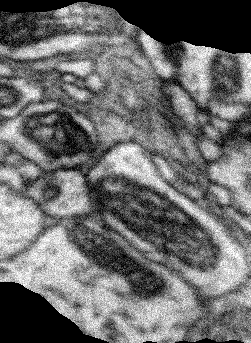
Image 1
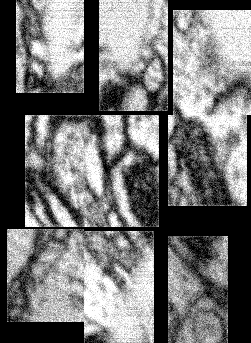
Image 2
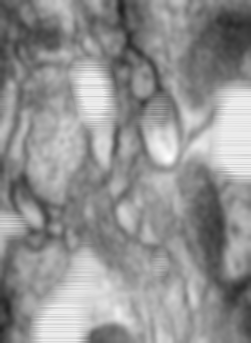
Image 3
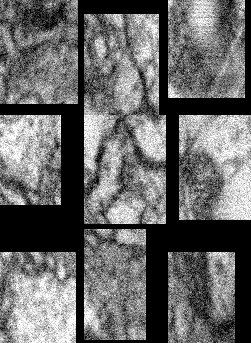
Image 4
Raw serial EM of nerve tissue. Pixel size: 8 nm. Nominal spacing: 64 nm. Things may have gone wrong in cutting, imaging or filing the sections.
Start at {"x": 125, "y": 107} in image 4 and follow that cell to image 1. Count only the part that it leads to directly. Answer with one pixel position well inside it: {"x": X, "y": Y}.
{"x": 27, "y": 168}

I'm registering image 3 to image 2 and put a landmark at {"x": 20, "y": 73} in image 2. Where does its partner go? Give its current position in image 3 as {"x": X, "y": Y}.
{"x": 16, "y": 90}

